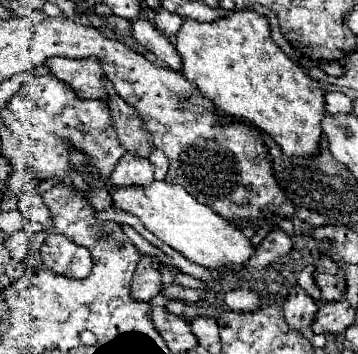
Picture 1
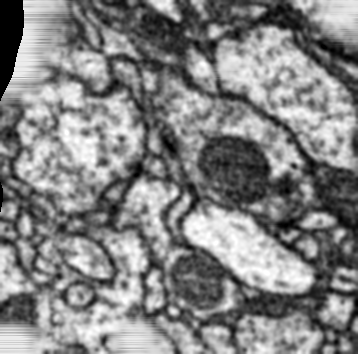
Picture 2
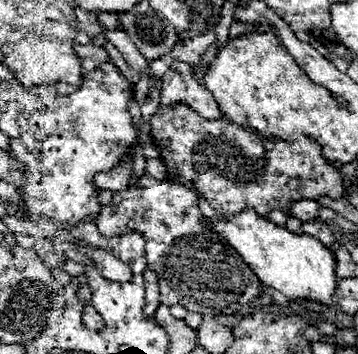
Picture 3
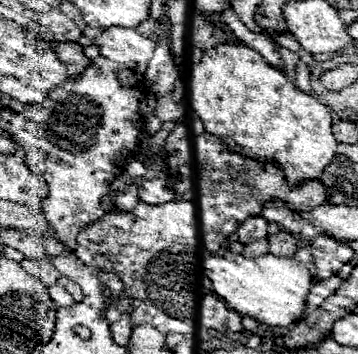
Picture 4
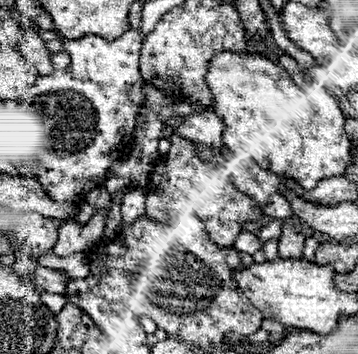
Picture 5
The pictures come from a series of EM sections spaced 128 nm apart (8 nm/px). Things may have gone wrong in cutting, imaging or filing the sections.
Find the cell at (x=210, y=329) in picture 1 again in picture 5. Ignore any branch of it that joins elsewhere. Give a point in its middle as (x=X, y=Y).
(x=171, y=353)

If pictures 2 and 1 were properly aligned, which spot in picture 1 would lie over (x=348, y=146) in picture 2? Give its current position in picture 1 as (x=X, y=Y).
(x=320, y=143)

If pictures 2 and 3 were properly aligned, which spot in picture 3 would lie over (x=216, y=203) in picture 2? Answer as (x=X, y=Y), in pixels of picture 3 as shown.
(x=220, y=191)

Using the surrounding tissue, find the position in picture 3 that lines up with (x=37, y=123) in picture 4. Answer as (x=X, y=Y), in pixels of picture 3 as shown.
(x=40, y=118)

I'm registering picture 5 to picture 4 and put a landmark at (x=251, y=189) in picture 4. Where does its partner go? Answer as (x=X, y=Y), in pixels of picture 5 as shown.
(x=267, y=185)

